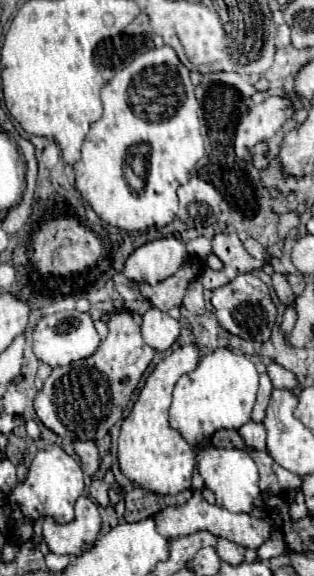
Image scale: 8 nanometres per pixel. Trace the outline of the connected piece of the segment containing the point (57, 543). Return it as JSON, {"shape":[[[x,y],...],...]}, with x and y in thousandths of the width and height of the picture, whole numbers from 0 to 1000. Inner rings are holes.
{"shape":[[[258,859],[239,873],[239,905],[188,911],[169,901],[143,901],[137,936],[162,953],[162,960],[252,967],[264,960],[264,946],[290,946],[309,939],[315,918],[322,894],[303,870]]]}

